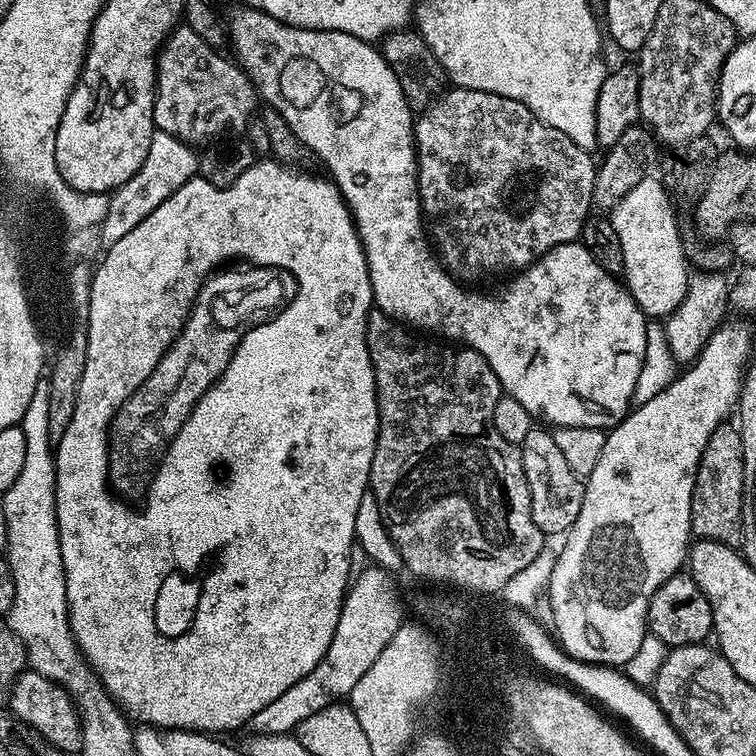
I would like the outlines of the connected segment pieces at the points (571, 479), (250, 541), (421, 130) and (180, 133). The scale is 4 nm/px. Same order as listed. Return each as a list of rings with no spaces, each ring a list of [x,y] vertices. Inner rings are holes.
[[[533,426],[530,434],[526,434],[526,438],[518,447],[530,490],[530,510],[534,526],[538,526],[538,530],[542,530],[548,538],[567,533],[582,510],[584,480],[574,474],[574,470],[570,470],[566,458],[558,451],[558,445],[554,443],[552,432],[547,427]]]
[[[260,158],[226,189],[212,185],[208,178],[188,180],[177,192],[170,194],[158,210],[146,214],[146,218],[142,218],[130,234],[122,234],[118,242],[107,245],[105,252],[108,253],[104,261],[95,265],[92,274],[86,321],[86,370],[82,370],[82,382],[78,382],[74,418],[70,418],[70,426],[66,426],[54,448],[57,534],[60,536],[62,566],[68,576],[68,625],[72,627],[76,645],[108,695],[133,721],[141,720],[139,723],[144,726],[224,734],[227,728],[247,725],[263,707],[269,706],[290,686],[306,678],[322,662],[338,626],[345,593],[350,585],[348,571],[352,568],[352,548],[354,550],[357,543],[355,518],[358,504],[370,488],[370,466],[374,462],[374,446],[378,442],[380,429],[376,379],[370,362],[370,350],[366,346],[366,322],[374,305],[366,254],[356,232],[356,224],[352,221],[352,212],[331,179],[312,174],[291,164],[281,164],[275,158]],[[227,260],[240,260],[236,262],[247,262],[258,268],[275,268],[284,274],[289,272],[296,279],[296,297],[288,309],[285,307],[277,311],[244,335],[226,370],[217,378],[216,385],[206,390],[204,397],[194,406],[192,415],[186,418],[178,434],[168,443],[167,455],[161,460],[143,497],[144,509],[131,512],[128,509],[131,507],[106,490],[102,483],[102,478],[108,475],[108,425],[116,411],[124,405],[124,400],[147,382],[164,357],[170,337],[180,331],[182,321],[189,315],[206,277],[224,266],[219,264]]]
[[[449,87],[437,99],[436,103],[423,109],[415,117],[416,129],[416,181],[420,191],[420,206],[424,209],[424,218],[430,229],[430,240],[438,253],[445,269],[461,281],[476,280],[479,276],[488,276],[491,272],[508,272],[515,274],[532,267],[539,256],[544,256],[554,246],[570,244],[581,239],[584,223],[590,218],[588,211],[593,211],[592,195],[594,194],[597,161],[592,161],[593,153],[587,148],[578,146],[562,134],[562,130],[554,130],[554,126],[546,126],[522,102],[514,102],[514,98],[502,98],[498,94],[490,94],[486,90],[470,90],[469,88]]]
[[[177,26],[172,29],[172,35],[161,44],[156,57],[156,101],[152,111],[152,123],[159,131],[170,134],[189,146],[204,144],[215,136],[226,135],[227,132],[240,134],[245,131],[247,123],[258,112],[256,88],[239,64],[227,55],[220,55],[224,54],[211,48],[188,27]]]

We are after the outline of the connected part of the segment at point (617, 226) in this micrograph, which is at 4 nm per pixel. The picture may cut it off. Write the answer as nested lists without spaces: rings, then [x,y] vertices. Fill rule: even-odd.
[[[648,174],[610,212],[614,231],[622,241],[623,283],[649,318],[667,318],[687,293],[690,261],[672,207],[674,201],[663,179]]]

